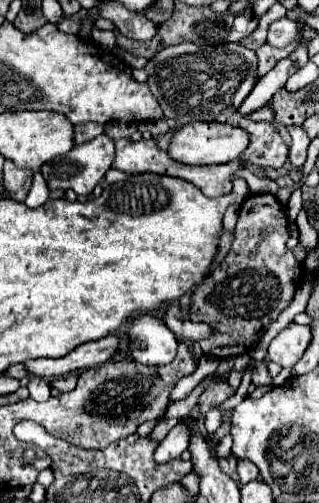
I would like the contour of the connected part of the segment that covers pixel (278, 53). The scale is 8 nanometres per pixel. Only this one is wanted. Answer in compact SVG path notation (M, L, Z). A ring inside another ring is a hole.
M292 42L292 44L286 46L286 48L274 48L274 46L262 46L262 48L258 48L258 52L256 52L256 54L258 54L258 60L260 60L258 76L264 76L268 70L272 70L274 64L276 64L278 60L286 58L296 46L298 46L298 44Z

